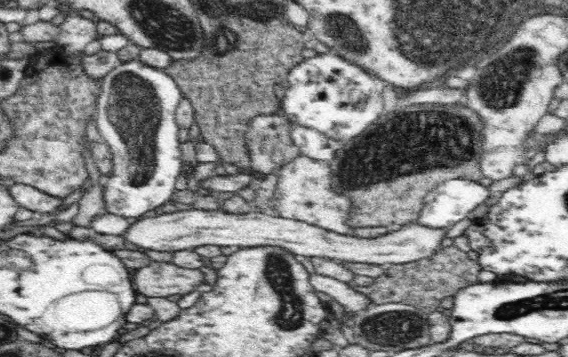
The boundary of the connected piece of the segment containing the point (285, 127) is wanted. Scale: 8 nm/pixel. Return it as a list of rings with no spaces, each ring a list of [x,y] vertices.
[[[275,114],[253,117],[247,141],[250,167],[254,171],[264,175],[277,172],[300,155],[289,135],[289,122],[287,117]]]

